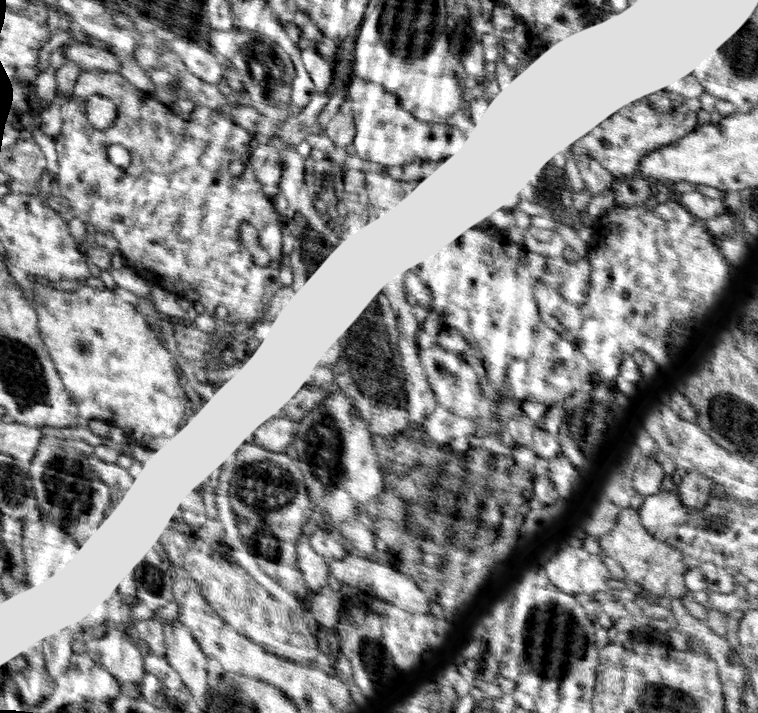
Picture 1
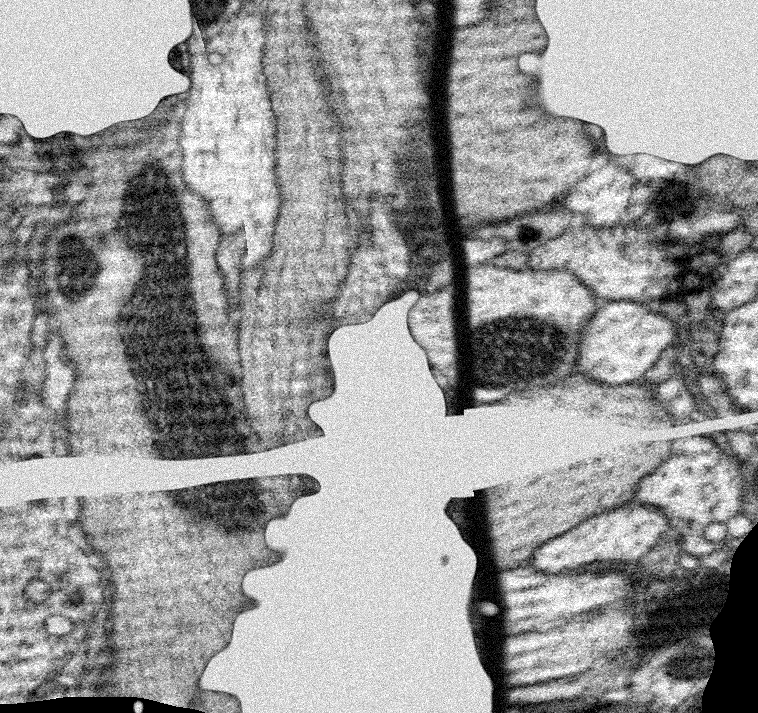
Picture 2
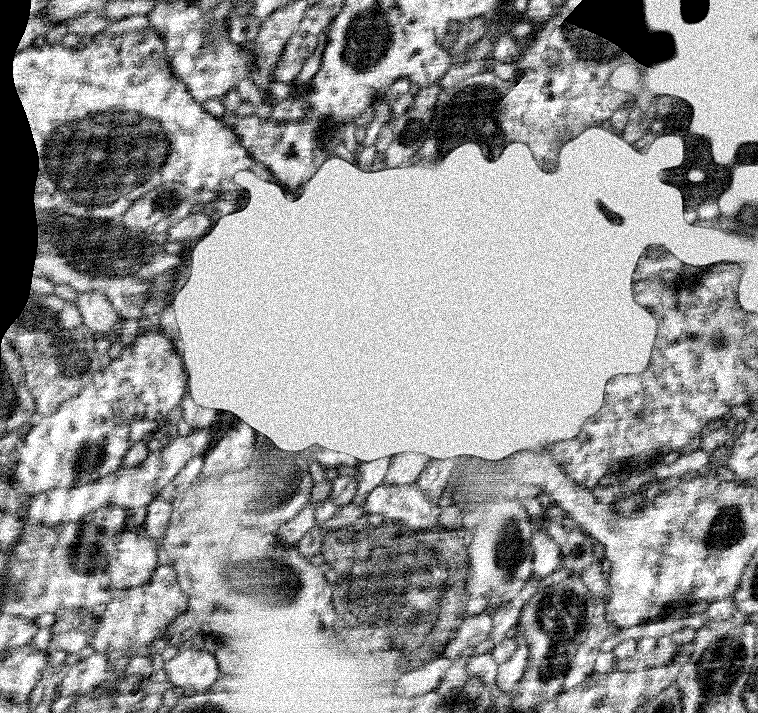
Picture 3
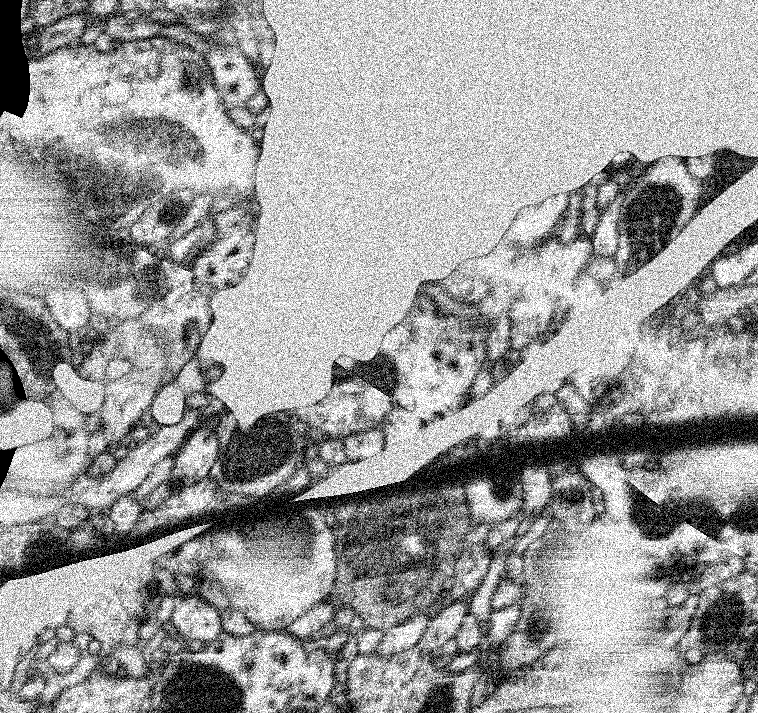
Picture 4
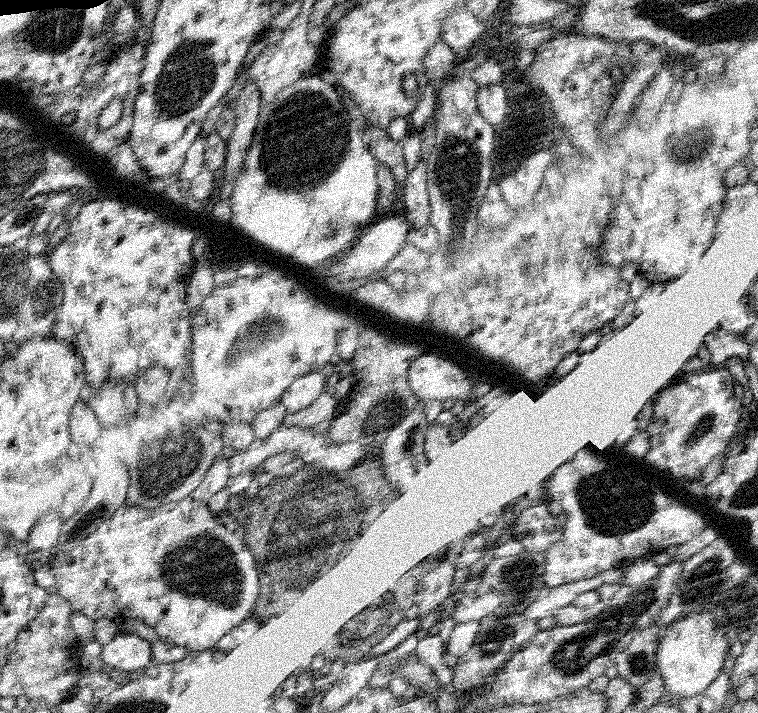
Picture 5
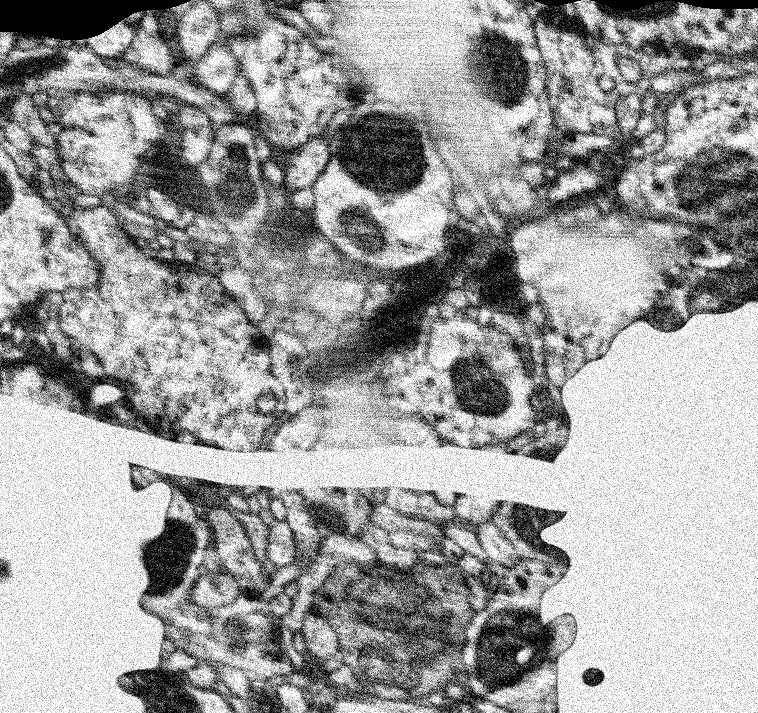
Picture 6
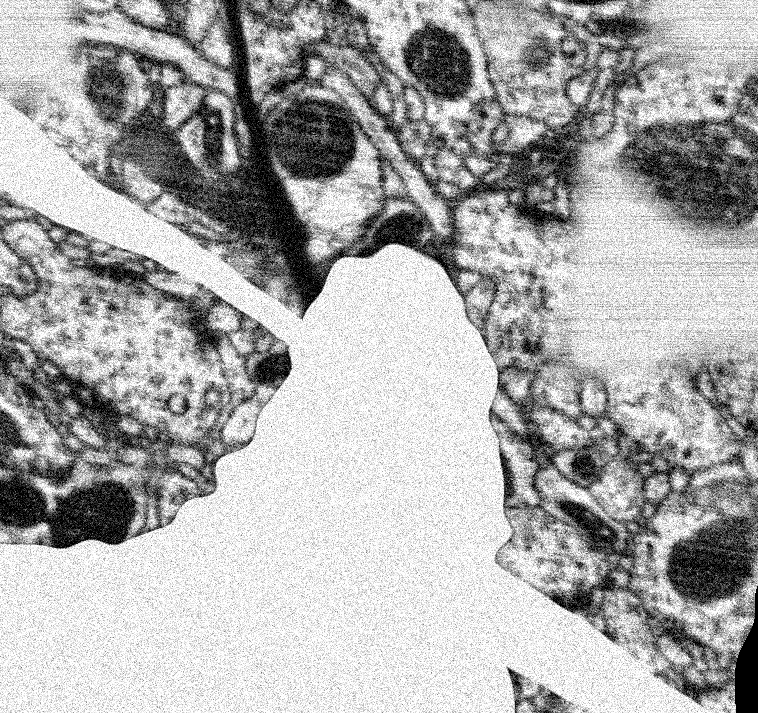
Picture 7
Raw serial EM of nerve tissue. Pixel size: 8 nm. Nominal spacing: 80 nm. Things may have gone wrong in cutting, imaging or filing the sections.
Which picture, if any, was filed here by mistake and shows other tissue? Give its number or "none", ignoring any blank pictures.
2

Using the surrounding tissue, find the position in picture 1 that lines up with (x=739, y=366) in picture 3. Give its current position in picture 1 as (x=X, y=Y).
(x=93, y=174)

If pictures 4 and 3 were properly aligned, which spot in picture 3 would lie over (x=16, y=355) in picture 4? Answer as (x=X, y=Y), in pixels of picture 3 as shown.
(x=41, y=350)

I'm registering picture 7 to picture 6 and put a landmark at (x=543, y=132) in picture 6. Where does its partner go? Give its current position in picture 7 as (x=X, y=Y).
(x=483, y=121)

